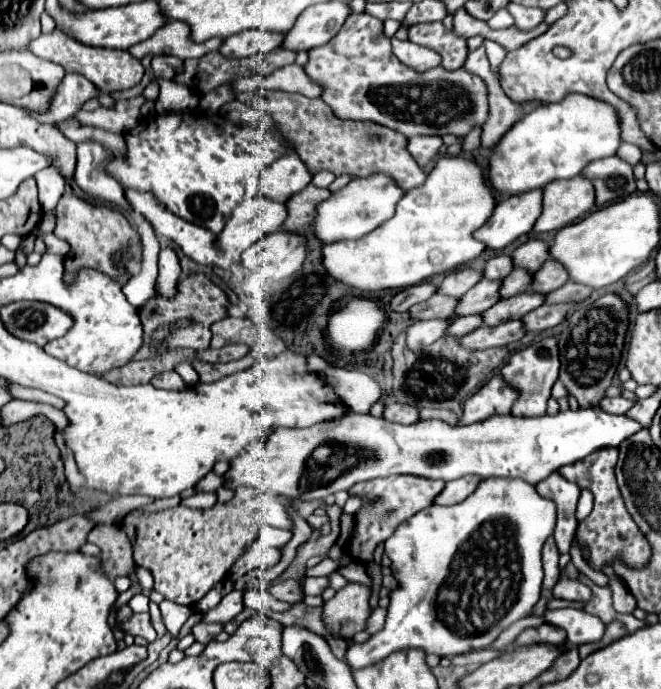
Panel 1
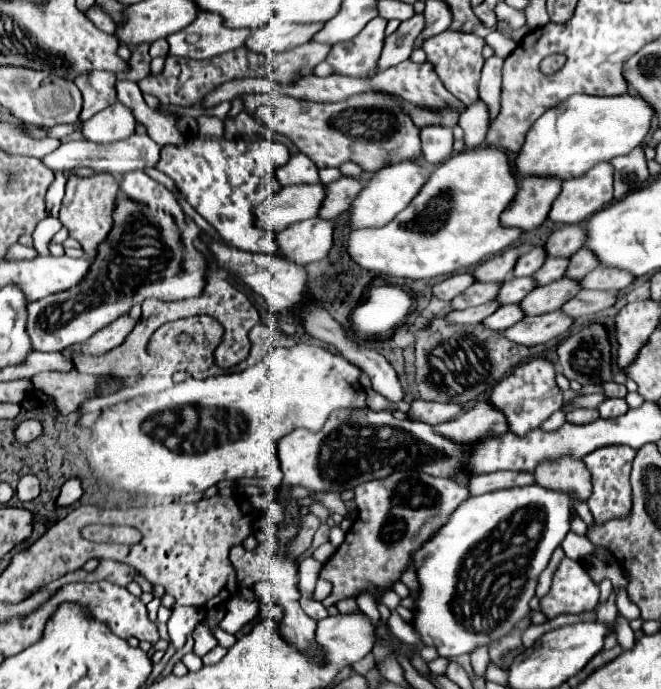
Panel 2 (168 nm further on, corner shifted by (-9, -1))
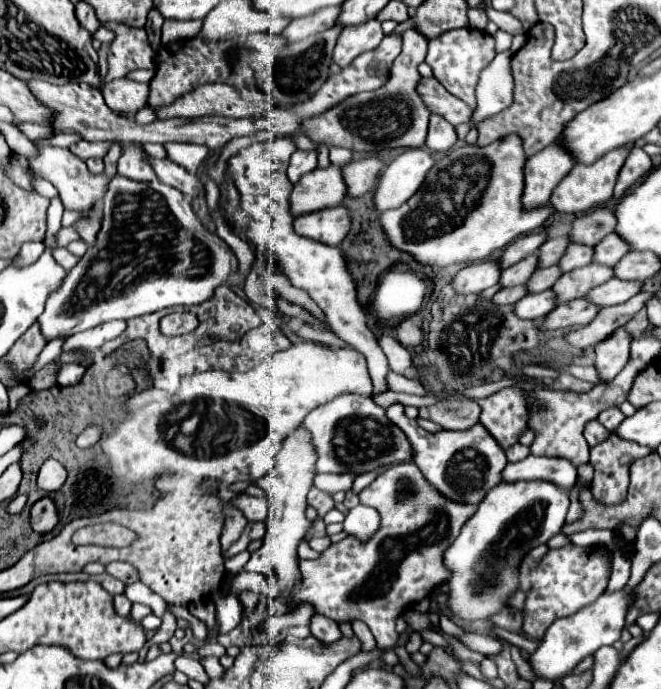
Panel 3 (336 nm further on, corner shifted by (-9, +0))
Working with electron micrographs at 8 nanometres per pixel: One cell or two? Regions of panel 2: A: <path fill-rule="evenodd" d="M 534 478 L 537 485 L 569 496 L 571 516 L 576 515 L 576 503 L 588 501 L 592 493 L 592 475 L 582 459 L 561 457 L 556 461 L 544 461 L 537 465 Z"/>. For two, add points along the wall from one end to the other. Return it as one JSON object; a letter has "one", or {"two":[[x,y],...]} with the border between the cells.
{"A":"one"}

